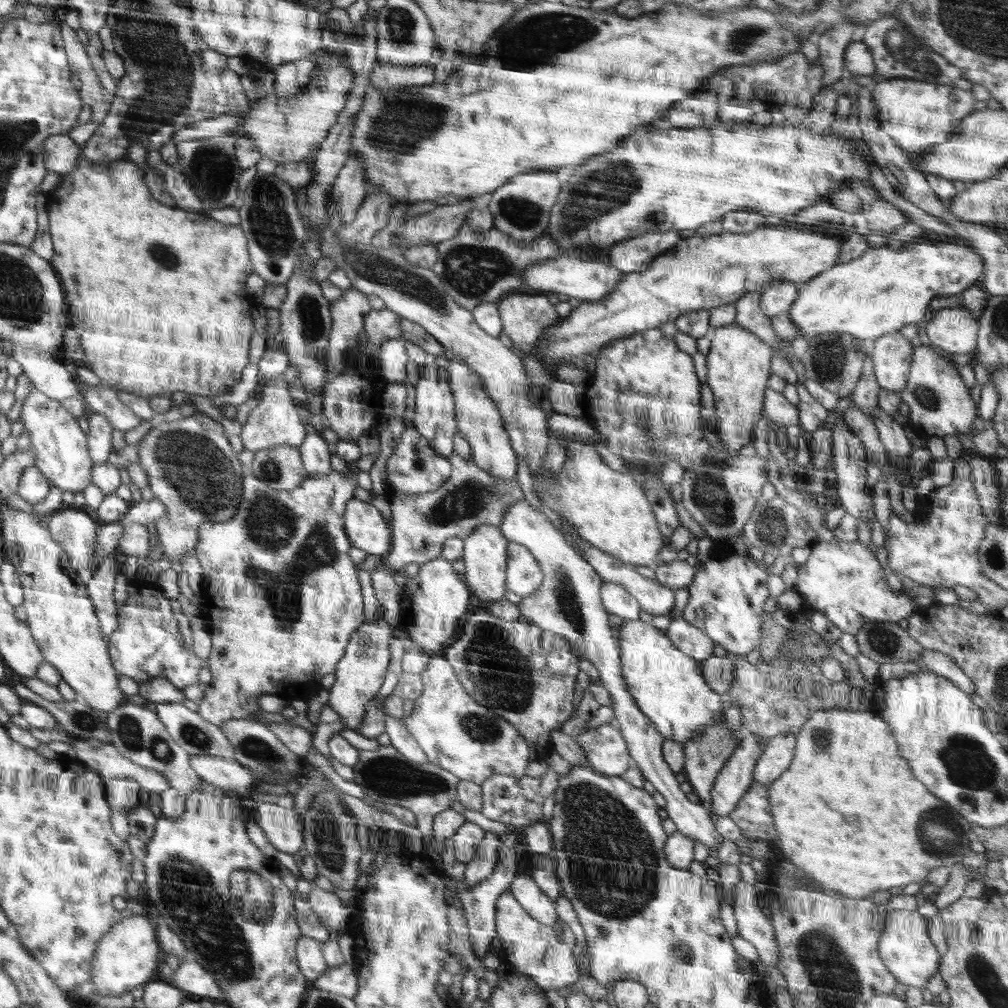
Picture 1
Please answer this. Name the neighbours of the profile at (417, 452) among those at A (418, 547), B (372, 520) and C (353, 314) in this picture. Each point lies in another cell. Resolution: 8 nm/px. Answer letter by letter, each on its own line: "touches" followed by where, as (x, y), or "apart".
A: touches (426, 492)
B: apart
C: apart

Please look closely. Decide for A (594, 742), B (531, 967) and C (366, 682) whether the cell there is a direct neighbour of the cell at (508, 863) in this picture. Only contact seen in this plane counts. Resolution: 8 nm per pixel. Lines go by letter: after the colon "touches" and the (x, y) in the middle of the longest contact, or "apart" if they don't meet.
A: apart
B: touches (495, 911)
C: apart

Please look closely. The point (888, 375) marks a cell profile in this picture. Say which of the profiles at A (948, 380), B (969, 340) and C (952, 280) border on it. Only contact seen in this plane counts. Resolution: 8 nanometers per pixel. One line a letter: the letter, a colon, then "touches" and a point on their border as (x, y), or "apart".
A: touches (908, 372)
B: apart
C: touches (885, 333)

